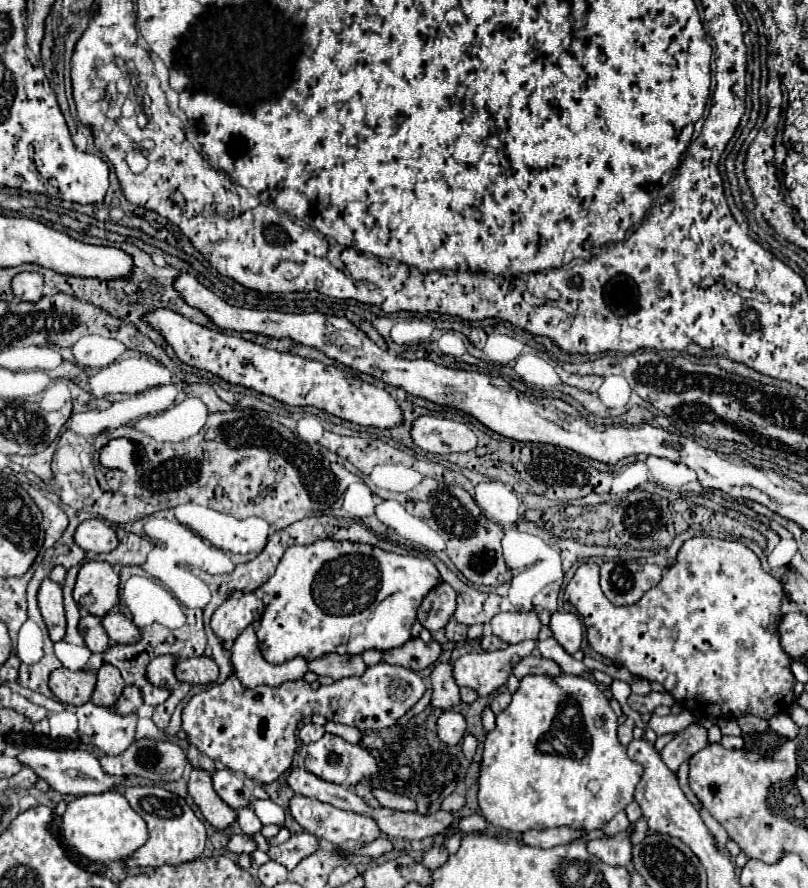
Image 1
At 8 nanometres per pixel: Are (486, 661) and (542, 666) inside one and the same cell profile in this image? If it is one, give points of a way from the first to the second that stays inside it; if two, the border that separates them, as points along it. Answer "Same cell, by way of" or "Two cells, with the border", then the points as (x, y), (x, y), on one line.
Two cells, with the border (514, 672), (515, 665), (520, 660), (523, 660), (526, 656), (532, 655)

